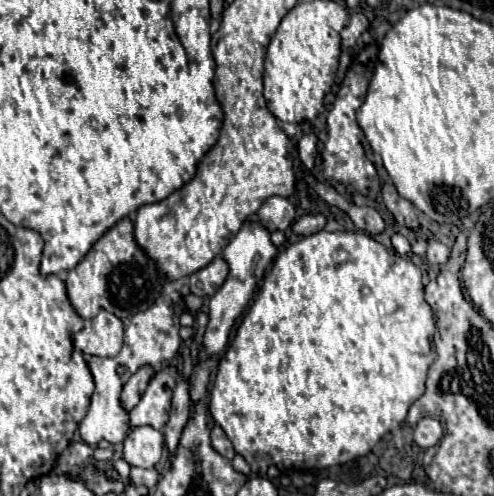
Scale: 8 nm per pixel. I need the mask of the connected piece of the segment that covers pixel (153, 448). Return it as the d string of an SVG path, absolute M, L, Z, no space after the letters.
M151 426L133 428L125 438L123 460L129 466L153 468L163 454L163 434Z

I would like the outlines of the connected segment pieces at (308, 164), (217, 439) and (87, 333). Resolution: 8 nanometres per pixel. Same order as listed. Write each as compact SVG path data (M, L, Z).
M305 134L297 143L297 151L303 166L307 170L311 170L315 166L315 158L317 158L317 136Z
M215 426L215 428L211 430L211 446L213 446L219 454L223 454L225 458L229 458L229 460L235 456L235 450L233 450L229 438L225 436L225 432L223 432L219 426Z
M101 310L99 316L89 320L85 328L73 336L73 344L83 354L115 356L123 344L123 322L115 314Z

